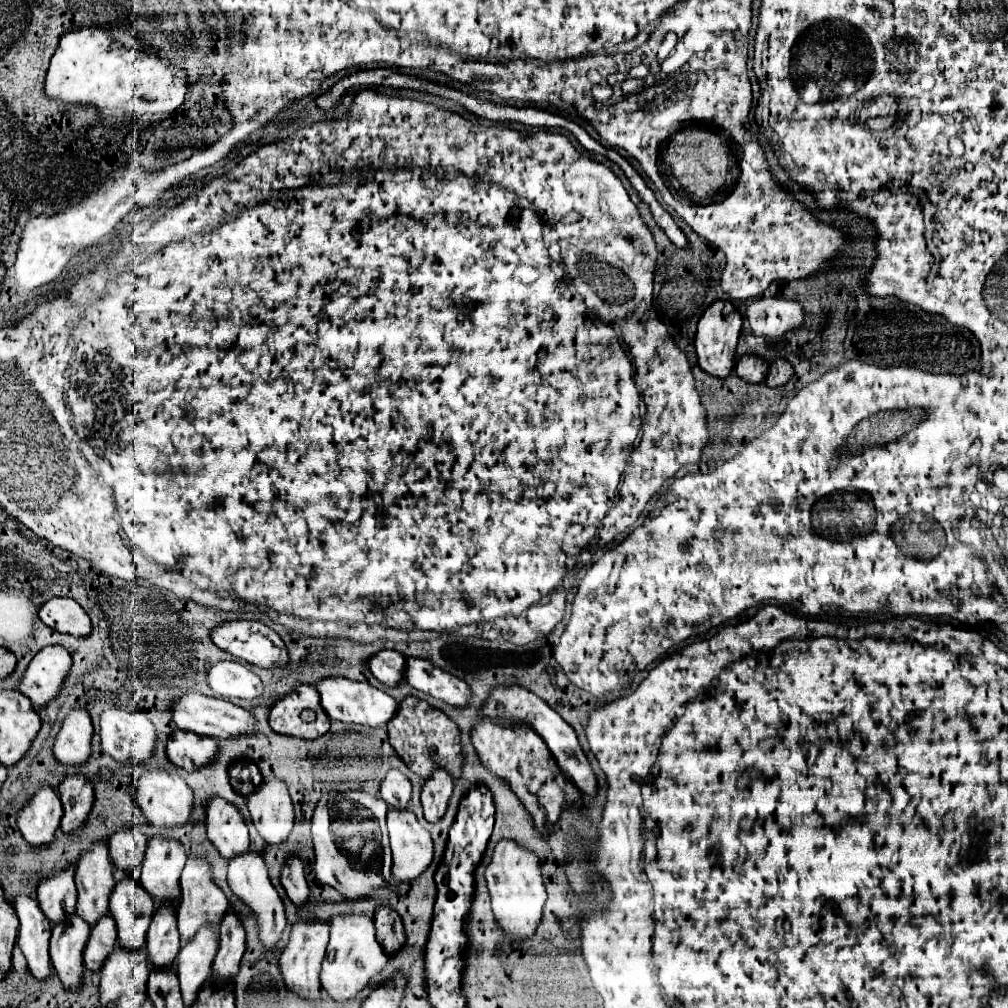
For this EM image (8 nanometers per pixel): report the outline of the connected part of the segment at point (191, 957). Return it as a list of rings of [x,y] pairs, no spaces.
[[[213,924],[201,926],[201,930],[183,944],[175,958],[175,972],[179,974],[181,994],[185,1006],[195,1002],[199,986],[213,974],[213,960],[219,950],[219,936]]]

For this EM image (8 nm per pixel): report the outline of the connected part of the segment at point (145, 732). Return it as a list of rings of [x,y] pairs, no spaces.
[[[109,708],[101,714],[101,744],[105,754],[133,766],[151,756],[155,726],[143,712]]]

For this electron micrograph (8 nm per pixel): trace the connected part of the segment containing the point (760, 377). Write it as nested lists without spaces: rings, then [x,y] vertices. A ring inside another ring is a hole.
[[[745,354],[735,364],[737,376],[751,384],[763,382],[767,376],[767,370],[769,370],[769,364],[761,356],[755,356],[755,354]]]

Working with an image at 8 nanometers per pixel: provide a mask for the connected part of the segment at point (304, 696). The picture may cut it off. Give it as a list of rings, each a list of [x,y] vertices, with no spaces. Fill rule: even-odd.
[[[299,684],[291,690],[291,694],[285,694],[279,698],[271,710],[269,710],[269,726],[279,734],[299,736],[299,738],[317,738],[323,736],[329,730],[329,718],[319,710],[319,692],[311,684]],[[303,710],[315,710],[317,718],[315,722],[303,722],[301,712]]]

